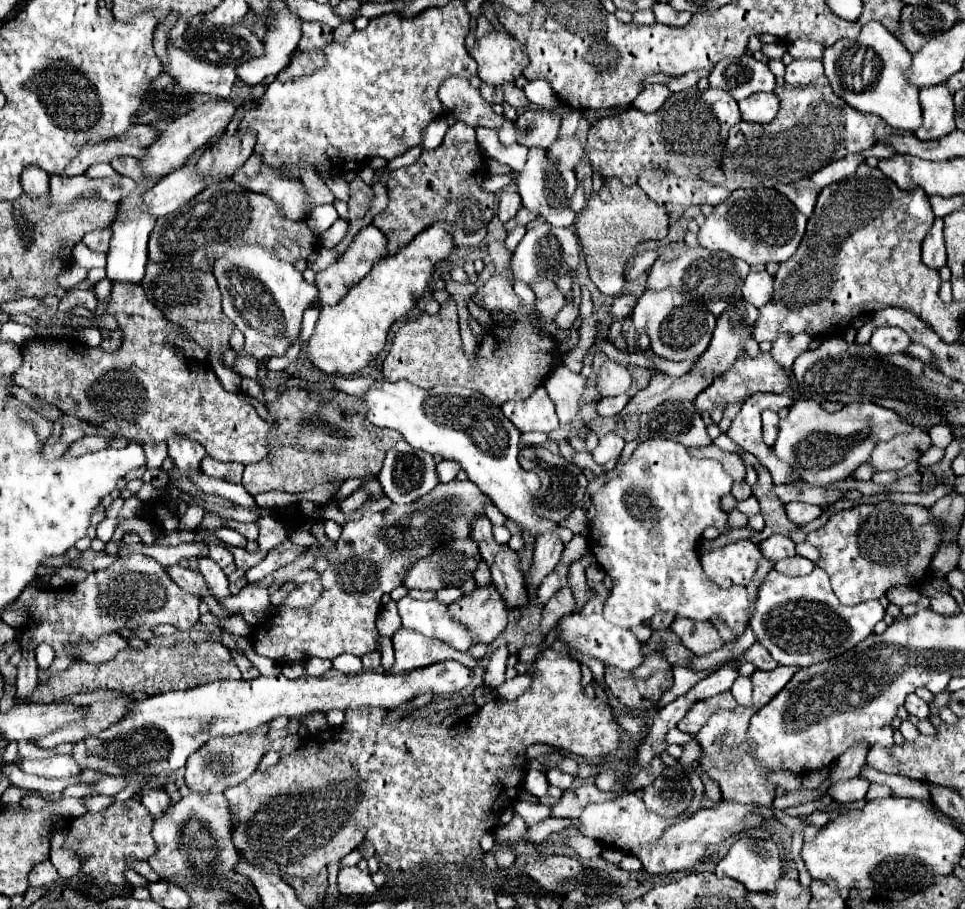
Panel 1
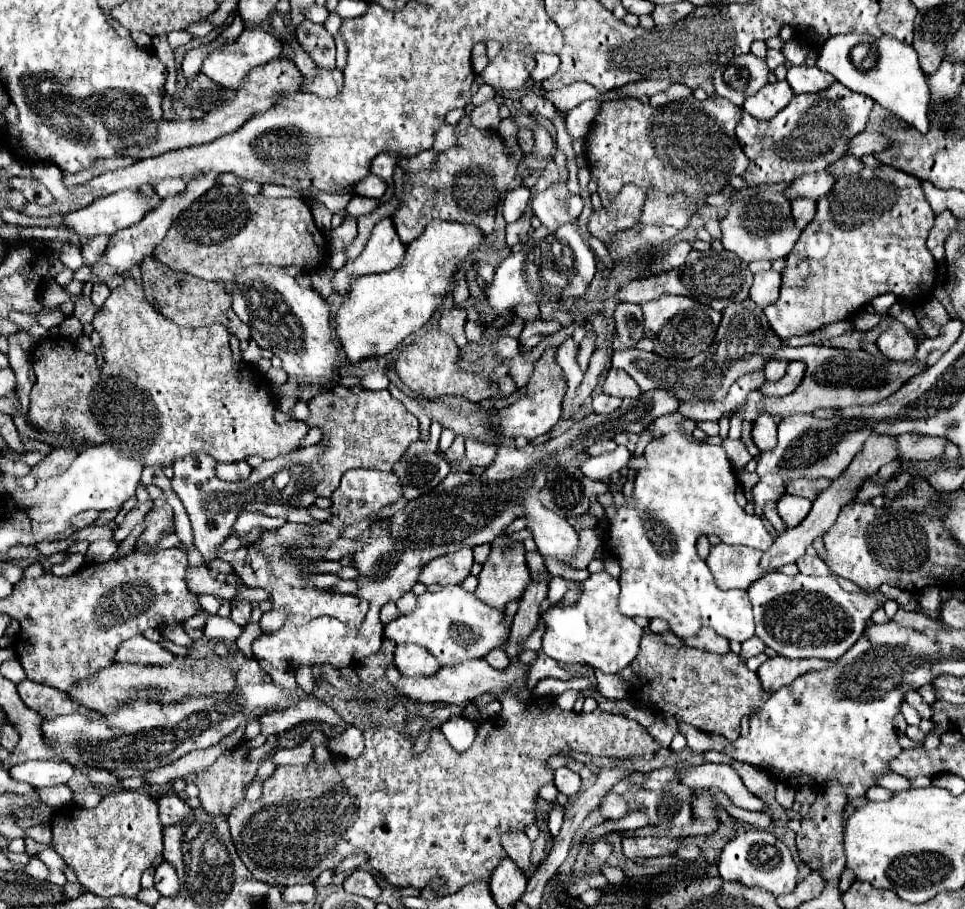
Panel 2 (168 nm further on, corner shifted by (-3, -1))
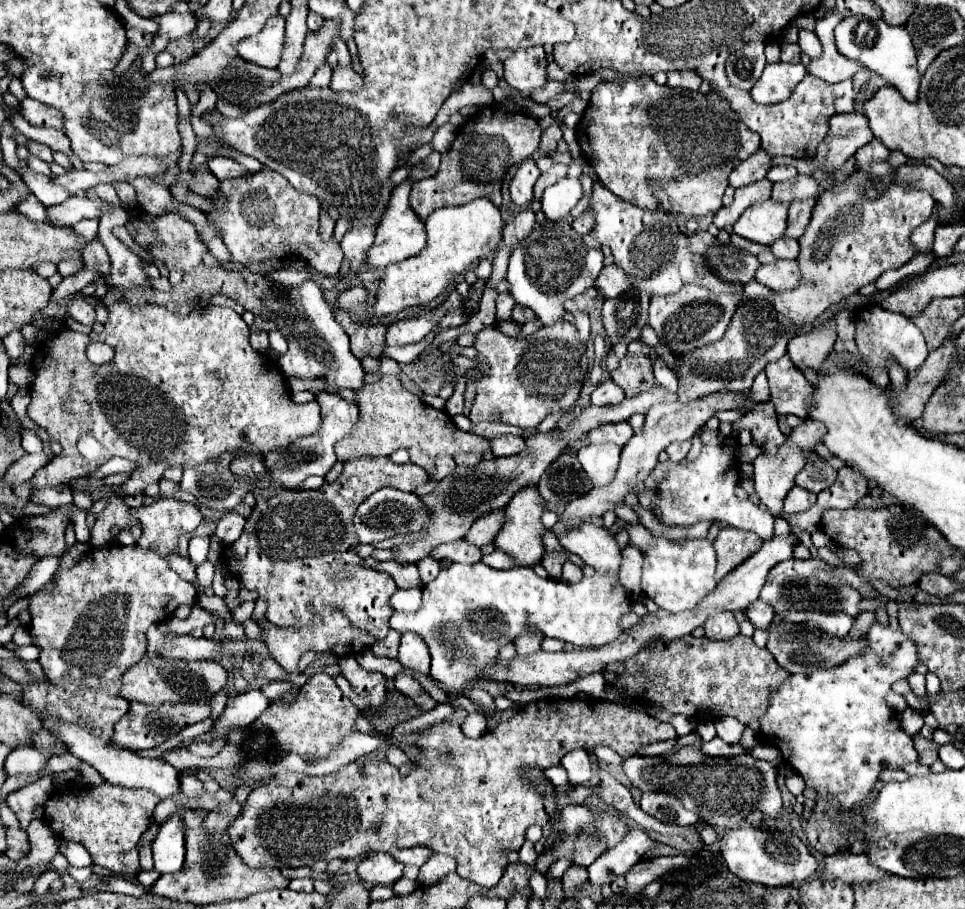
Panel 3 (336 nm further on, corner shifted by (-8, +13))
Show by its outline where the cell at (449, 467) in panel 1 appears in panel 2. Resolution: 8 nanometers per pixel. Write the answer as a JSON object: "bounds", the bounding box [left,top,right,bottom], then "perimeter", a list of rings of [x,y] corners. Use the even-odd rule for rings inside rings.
{"bounds":[453,438,497,472],"perimeter":[[[471,438],[465,440],[465,450],[467,450],[465,462],[461,464],[461,468],[453,468],[453,472],[469,472],[473,466],[487,468],[495,462],[495,456],[497,456],[495,444],[483,444],[479,440],[471,440]]]}

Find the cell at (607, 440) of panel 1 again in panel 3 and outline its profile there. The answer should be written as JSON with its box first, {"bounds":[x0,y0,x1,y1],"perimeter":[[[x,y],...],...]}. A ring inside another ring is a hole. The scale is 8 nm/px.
{"bounds":[578,444,620,486],"perimeter":[[[586,444],[578,450],[578,460],[592,478],[594,486],[606,486],[612,482],[618,462],[620,462],[620,446],[616,444]]]}

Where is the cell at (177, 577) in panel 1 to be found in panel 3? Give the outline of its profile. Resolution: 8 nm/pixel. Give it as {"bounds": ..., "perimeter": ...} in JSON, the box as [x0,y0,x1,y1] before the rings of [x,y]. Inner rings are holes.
{"bounds":[354,488,428,544],"perimeter":[[[396,488],[376,490],[368,500],[364,500],[358,506],[358,512],[354,514],[354,532],[360,544],[378,542],[384,538],[392,538],[396,534],[410,534],[424,528],[424,524],[428,524],[428,512],[422,506],[420,498],[412,492],[402,492]]]}

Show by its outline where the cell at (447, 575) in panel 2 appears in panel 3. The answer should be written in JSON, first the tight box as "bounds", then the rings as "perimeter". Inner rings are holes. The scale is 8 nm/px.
{"bounds":[430,540,480,564],"perimeter":[[[454,540],[452,544],[440,544],[436,546],[430,556],[434,560],[448,560],[448,562],[464,562],[464,564],[476,564],[480,560],[480,548],[470,544],[468,540]]]}

